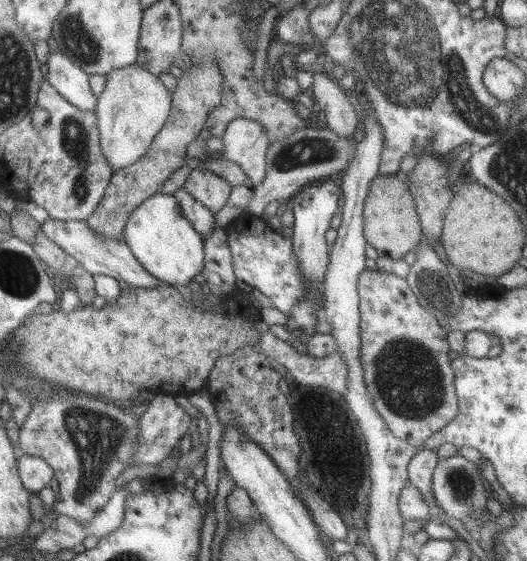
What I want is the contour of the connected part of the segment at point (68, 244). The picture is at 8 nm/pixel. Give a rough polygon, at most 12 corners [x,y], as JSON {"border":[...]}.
{"border":[[48,218],[40,230],[88,273],[158,285],[125,242],[85,220]]}

